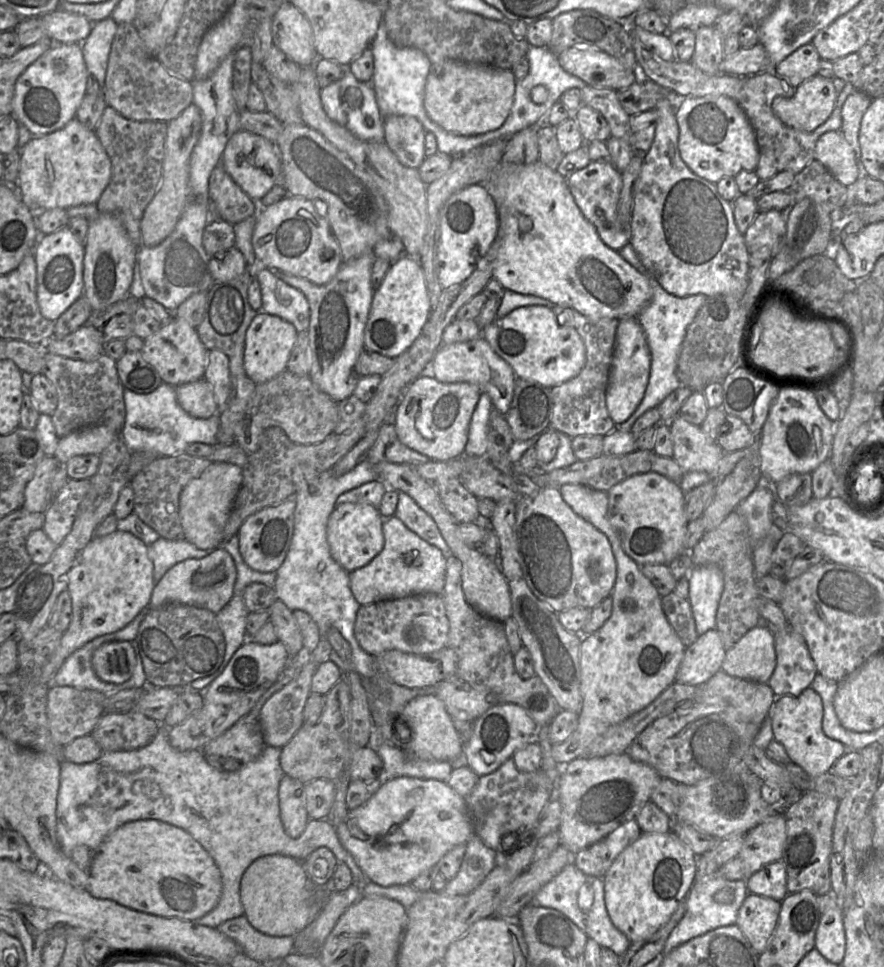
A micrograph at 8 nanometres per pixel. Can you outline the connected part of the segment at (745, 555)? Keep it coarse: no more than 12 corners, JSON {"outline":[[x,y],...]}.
{"outline":[[731,511],[689,551],[723,574],[716,627],[728,650],[758,624],[752,541]]}

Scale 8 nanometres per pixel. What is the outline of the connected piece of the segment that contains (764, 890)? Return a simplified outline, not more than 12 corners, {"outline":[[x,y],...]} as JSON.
{"outline":[[781,861],[746,879],[749,893],[782,901],[788,894]]}

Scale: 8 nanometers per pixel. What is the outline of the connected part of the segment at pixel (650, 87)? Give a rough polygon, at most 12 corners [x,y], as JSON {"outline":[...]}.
{"outline":[[639,78],[616,92],[632,117],[654,109],[672,91]]}

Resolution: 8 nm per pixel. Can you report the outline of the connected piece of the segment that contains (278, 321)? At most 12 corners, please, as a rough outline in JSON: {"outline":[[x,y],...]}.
{"outline":[[259,311],[244,369],[262,384],[287,369],[295,326]]}

